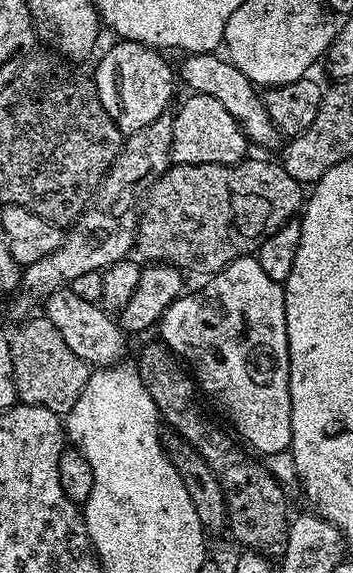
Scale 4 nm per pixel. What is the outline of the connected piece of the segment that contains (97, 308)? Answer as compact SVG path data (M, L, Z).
M73 289L56 290L50 298L45 299L43 314L51 320L51 324L55 324L67 348L71 348L71 352L75 352L75 356L79 356L79 360L86 362L90 368L116 366L124 359L121 357L125 354L127 335L121 329L120 321L106 313L98 303L75 296Z

